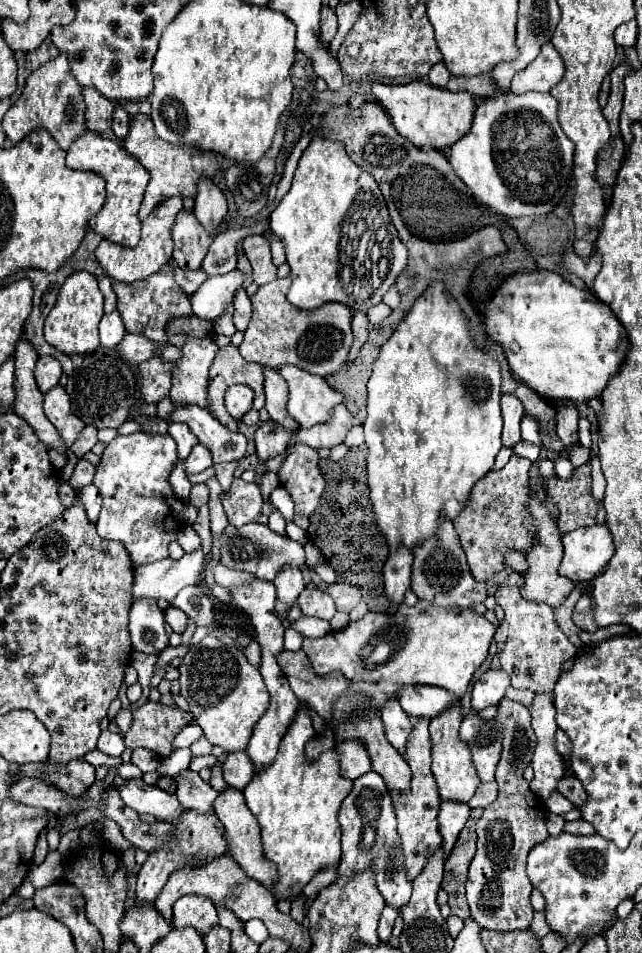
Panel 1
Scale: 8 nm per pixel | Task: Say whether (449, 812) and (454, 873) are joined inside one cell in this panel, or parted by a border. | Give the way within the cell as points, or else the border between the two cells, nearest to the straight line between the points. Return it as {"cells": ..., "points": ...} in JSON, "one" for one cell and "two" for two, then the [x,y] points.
{"cells":"two","points":[[446,857],[450,854],[450,851],[452,850],[454,843],[457,841],[458,835],[466,826],[466,823],[468,822],[471,813],[471,809]]}

